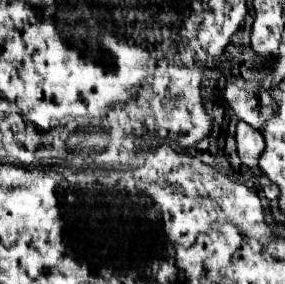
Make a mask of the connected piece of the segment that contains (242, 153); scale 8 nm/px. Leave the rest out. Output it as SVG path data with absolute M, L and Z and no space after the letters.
M239 121L235 141L237 141L237 153L241 157L241 163L251 167L257 175L261 175L261 169L259 169L257 161L259 161L261 151L265 149L263 135L257 129L253 129L251 125L247 125L245 121Z

